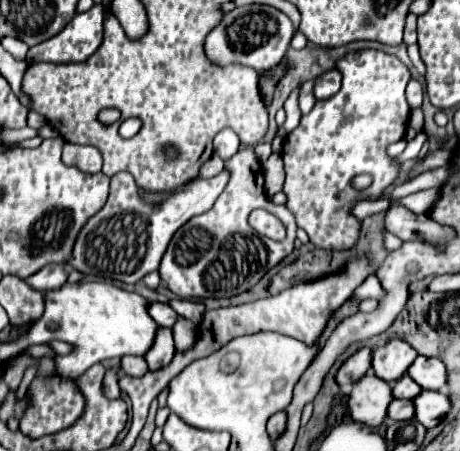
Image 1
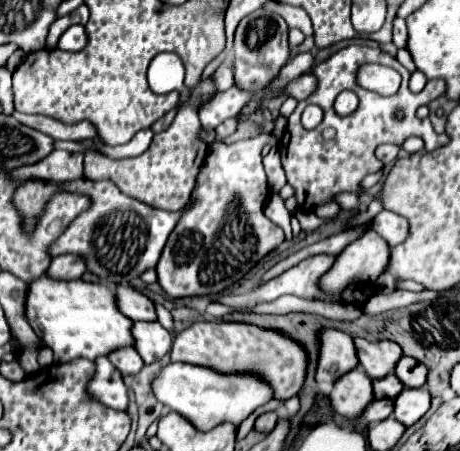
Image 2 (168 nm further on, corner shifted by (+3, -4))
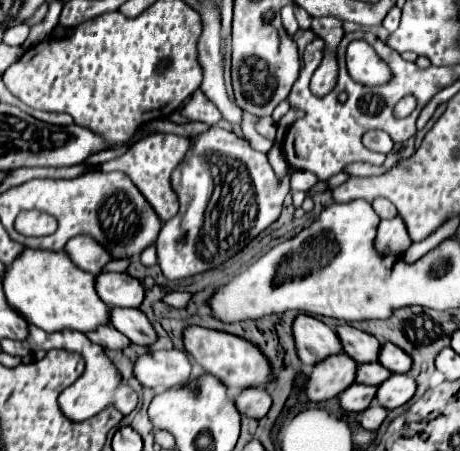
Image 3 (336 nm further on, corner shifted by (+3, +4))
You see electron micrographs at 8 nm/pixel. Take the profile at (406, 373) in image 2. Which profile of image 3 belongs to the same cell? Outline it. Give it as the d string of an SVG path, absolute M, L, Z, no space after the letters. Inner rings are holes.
M383 342L383 348L379 352L379 364L397 374L405 374L411 370L411 358L391 342Z

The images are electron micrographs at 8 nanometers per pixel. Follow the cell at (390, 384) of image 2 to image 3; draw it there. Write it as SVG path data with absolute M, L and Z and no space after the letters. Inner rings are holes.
M375 362L375 364L357 364L355 382L379 386L387 376L391 376L391 372L387 368L383 368L379 362Z

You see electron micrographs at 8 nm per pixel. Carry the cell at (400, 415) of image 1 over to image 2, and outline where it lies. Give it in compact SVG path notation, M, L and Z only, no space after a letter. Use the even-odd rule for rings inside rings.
M383 398L383 400L373 400L369 404L369 408L363 412L363 418L367 418L371 424L375 424L375 422L387 420L391 414L393 414L393 400Z

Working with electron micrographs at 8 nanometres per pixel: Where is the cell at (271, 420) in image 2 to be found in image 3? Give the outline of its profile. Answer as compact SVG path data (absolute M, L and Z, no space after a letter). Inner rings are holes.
M245 388L237 398L235 404L239 408L241 414L249 416L249 418L263 418L269 408L271 408L271 396L267 394L265 388Z

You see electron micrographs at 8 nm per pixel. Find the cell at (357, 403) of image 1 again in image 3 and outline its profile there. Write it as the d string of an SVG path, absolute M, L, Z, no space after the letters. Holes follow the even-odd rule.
M343 352L329 356L327 360L321 360L319 364L315 364L305 384L307 398L311 402L323 402L339 396L347 386L355 382L355 370L357 362Z

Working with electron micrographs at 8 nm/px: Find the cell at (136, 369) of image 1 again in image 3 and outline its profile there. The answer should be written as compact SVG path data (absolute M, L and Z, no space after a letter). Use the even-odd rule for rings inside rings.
M103 324L103 328L95 328L95 332L89 332L87 336L91 342L103 346L105 350L123 350L125 346L129 346L127 336L123 336L109 324Z

